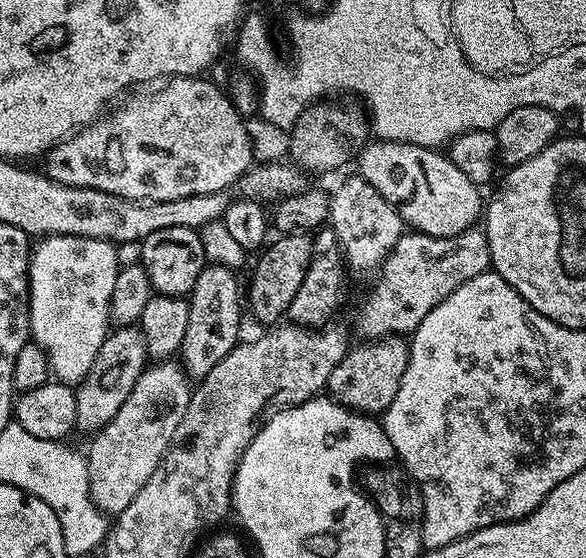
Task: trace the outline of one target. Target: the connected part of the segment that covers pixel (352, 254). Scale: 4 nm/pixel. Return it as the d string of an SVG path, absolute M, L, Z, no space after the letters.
M358 173L352 174L352 179L345 180L336 191L332 190L330 197L331 217L329 227L335 230L335 239L339 242L337 247L345 260L346 266L350 270L352 267L355 271L378 272L387 259L388 253L395 248L399 238L405 234L405 224L403 218L399 216L399 211L393 205L389 205L389 201L385 201L385 197L381 197L381 193L377 193L377 189L373 189L373 185L369 185L369 181L365 181Z

